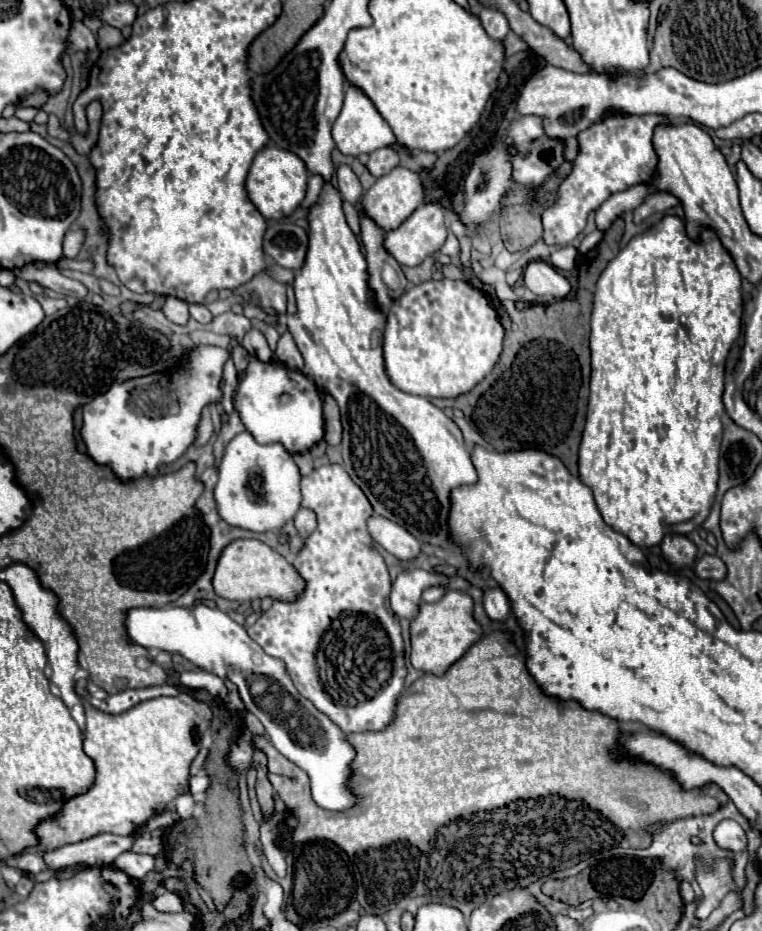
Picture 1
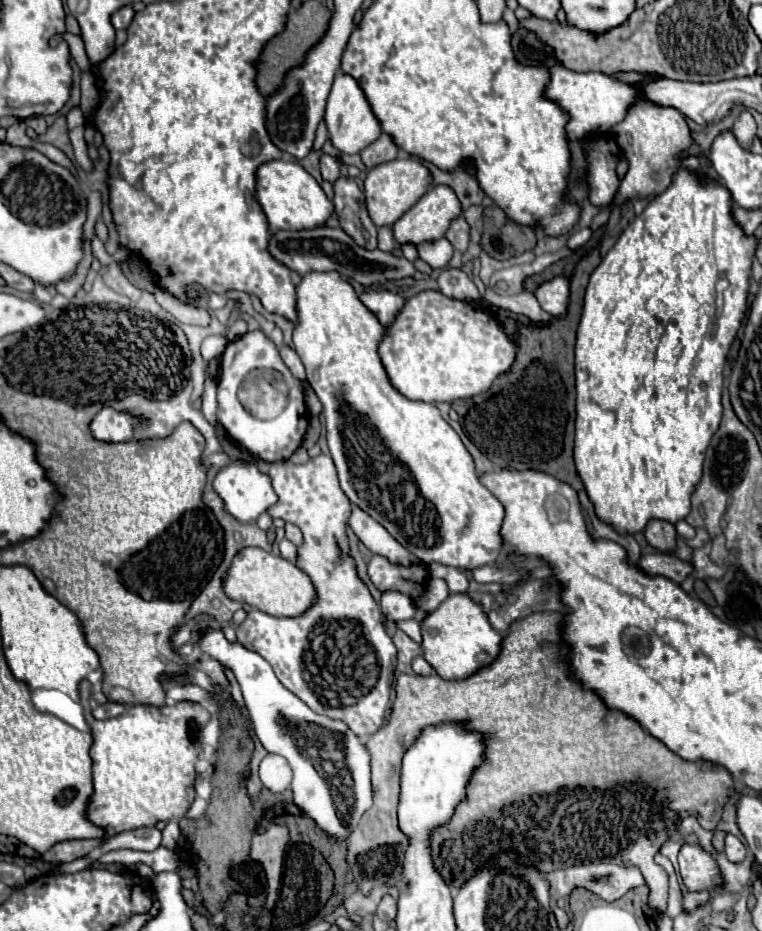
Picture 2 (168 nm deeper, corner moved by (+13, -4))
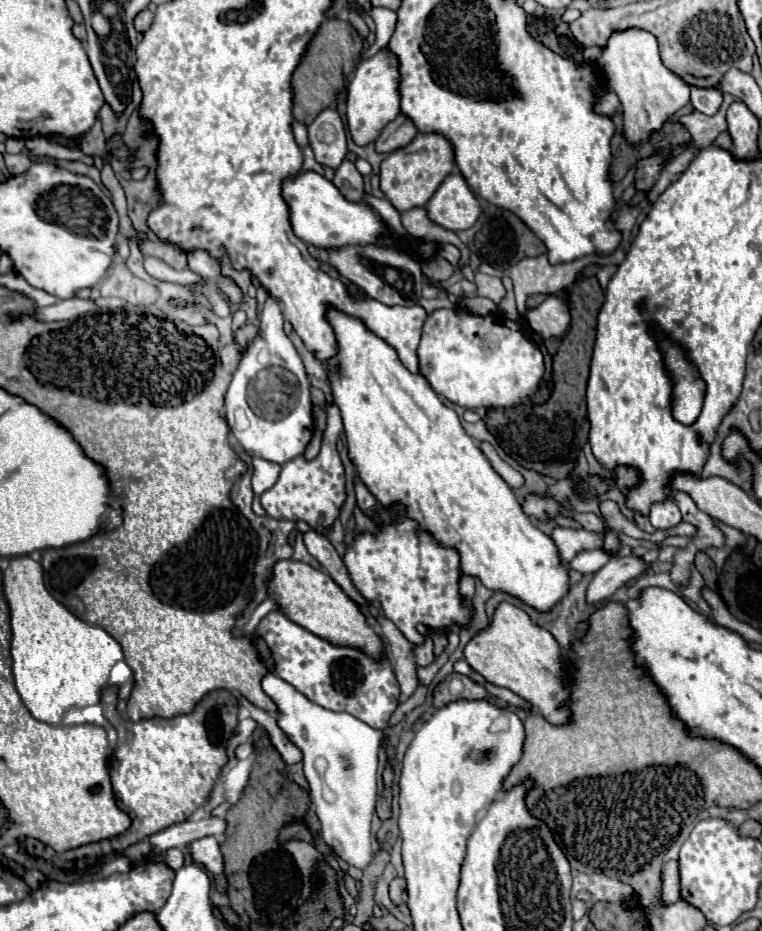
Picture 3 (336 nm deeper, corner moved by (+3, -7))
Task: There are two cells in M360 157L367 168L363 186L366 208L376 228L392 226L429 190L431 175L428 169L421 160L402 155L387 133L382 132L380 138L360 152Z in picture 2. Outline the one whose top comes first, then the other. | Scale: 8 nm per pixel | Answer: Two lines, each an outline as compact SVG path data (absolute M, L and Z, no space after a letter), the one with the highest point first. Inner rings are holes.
M382 132L380 138L360 152L360 157L362 157L362 163L369 170L382 165L382 163L401 158L402 152L392 142L391 137L387 133Z
M402 155L388 163L367 170L364 179L364 195L368 216L376 228L389 227L398 221L402 214L411 209L429 190L431 175L421 160Z

